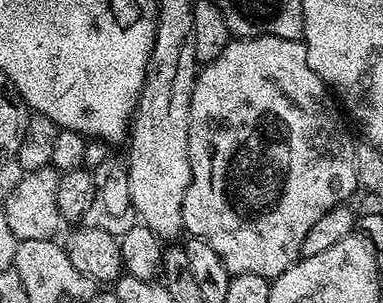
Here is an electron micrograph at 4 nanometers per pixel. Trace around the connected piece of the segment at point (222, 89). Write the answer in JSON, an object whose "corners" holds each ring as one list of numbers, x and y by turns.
{"corners":[[273,36,232,38,229,39,226,50,222,50,222,54,214,58,214,62,205,64,199,69,197,86,193,88,193,98,190,102,189,162,192,181,185,192,185,202,182,206,183,231,189,237,206,242,206,246,211,246,214,254,222,258,226,270,232,276,238,274,258,274,269,278,281,276,292,264,301,259,300,247,306,234,310,234,310,226,314,226,314,222,318,222,322,214,334,210,334,206,351,201,352,191,357,191,358,181,354,162,357,141,352,140,347,126,344,125,345,117,338,104,336,109,335,103,337,104,337,101,330,95,324,80,318,78,314,70,310,70,306,50,303,43,298,40]]}

